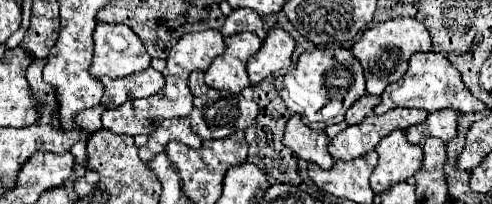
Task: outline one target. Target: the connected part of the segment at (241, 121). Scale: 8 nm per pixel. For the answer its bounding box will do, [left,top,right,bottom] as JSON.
[139,72,259,162]

